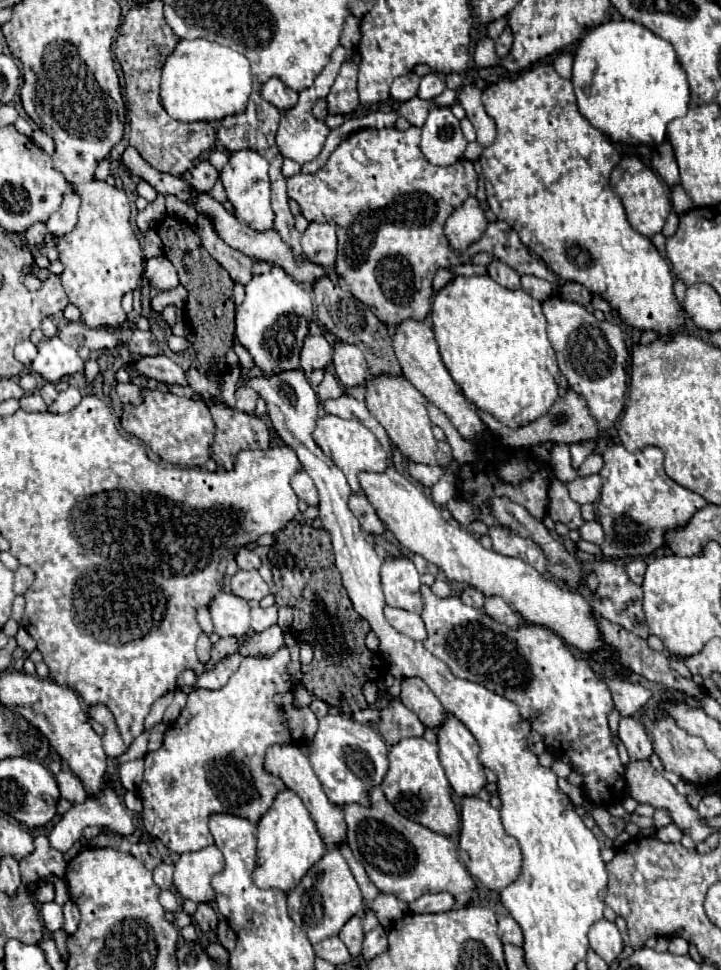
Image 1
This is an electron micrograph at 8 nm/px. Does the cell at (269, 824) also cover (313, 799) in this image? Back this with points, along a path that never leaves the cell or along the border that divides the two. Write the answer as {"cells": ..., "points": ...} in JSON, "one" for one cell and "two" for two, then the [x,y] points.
{"cells":"two","points":[[287,788],[293,789],[298,794],[298,797],[302,799],[308,811],[310,811],[312,819],[316,822],[324,838],[324,843],[328,847]]}

